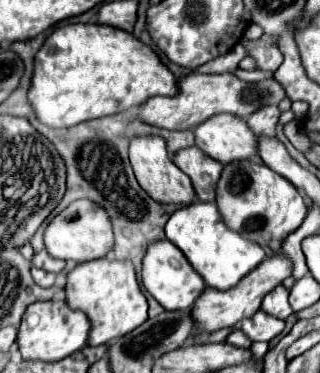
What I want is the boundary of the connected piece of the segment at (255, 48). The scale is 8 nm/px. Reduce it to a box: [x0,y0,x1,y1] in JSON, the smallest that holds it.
[242,38,282,72]

